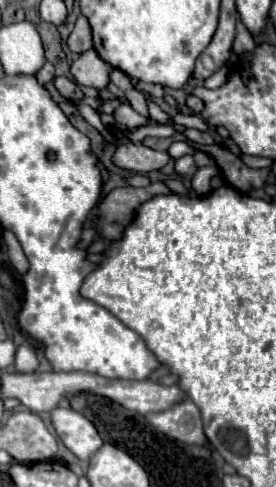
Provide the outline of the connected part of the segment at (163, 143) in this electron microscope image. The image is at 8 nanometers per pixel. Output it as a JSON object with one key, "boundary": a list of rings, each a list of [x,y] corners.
{"boundary":[[[177,134],[173,138],[145,138],[143,144],[149,148],[155,148],[155,150],[167,150],[175,140],[185,140],[185,138],[181,134]]]}

